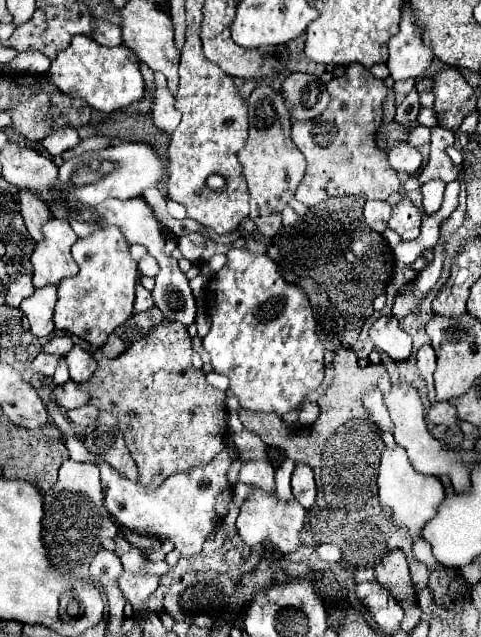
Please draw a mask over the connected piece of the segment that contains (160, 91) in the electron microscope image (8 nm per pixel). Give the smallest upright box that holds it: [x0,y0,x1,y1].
[153,74,181,134]

